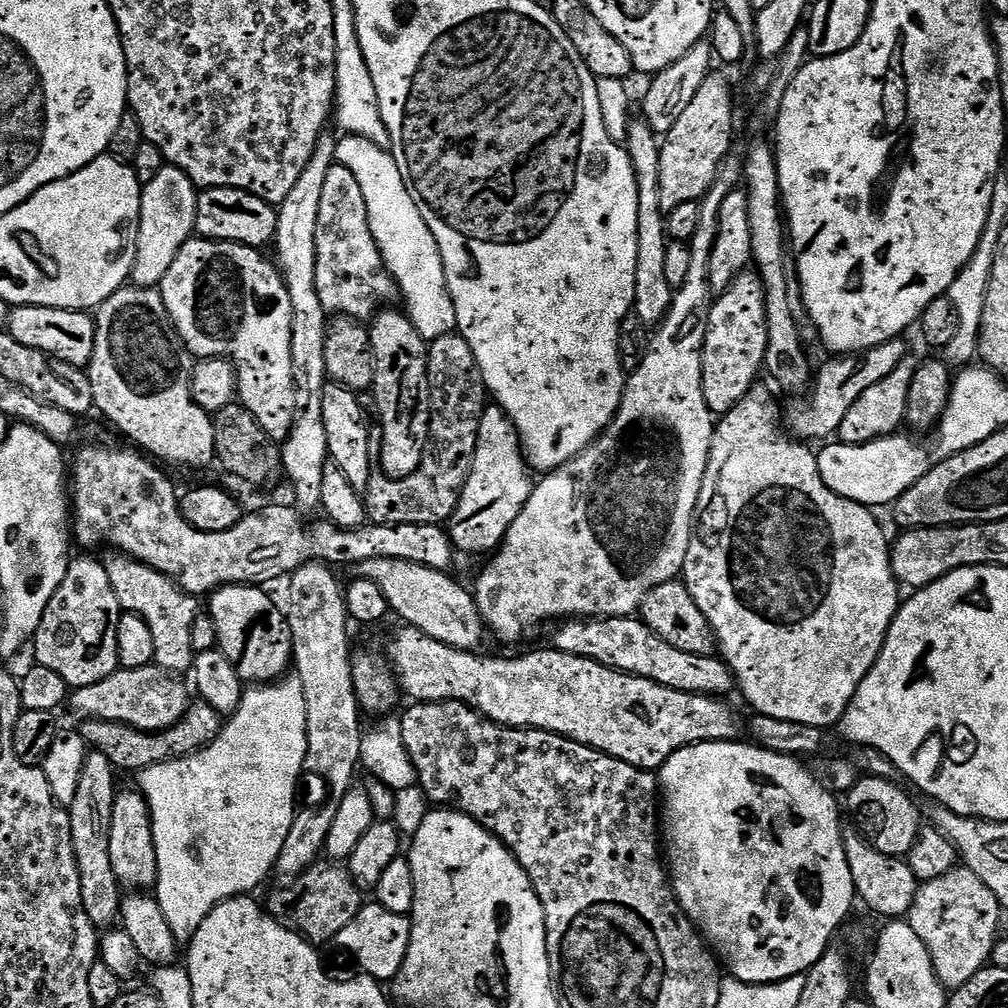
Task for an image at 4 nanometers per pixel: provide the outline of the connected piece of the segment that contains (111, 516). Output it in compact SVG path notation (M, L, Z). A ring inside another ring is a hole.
M88 444L77 450L76 461L73 464L71 461L70 464L70 508L74 513L75 543L77 540L84 550L92 550L88 548L96 548L99 544L109 544L110 547L116 548L112 550L117 553L128 555L162 573L188 595L204 596L215 592L217 588L225 588L228 584L268 586L271 580L284 575L287 577L309 562L329 566L348 563L358 565L370 558L392 558L402 562L414 562L427 568L451 569L454 549L445 529L435 524L378 525L368 522L358 528L340 528L331 520L320 518L317 524L307 528L304 525L305 517L295 507L268 504L261 512L252 512L249 516L247 513L240 523L230 530L199 532L191 528L180 513L180 501L175 486L155 468L157 465L147 455L128 448Z

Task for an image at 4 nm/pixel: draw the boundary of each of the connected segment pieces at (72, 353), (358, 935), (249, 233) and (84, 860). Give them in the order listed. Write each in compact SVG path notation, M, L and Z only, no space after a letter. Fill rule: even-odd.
M16 306L9 311L6 331L22 346L33 348L35 352L42 352L53 361L61 360L61 365L84 370L92 361L96 321L87 311L71 312L61 308Z
M369 902L358 910L354 922L348 923L336 935L335 947L349 952L356 959L356 964L361 968L365 977L377 982L390 982L398 974L402 962L406 958L406 950L410 946L410 930L412 921L402 914L390 914L382 905Z
M205 188L196 198L197 237L205 240L225 240L231 244L245 244L248 248L263 249L276 239L277 209L262 198L237 188Z
M92 750L85 755L82 774L78 778L78 790L67 809L70 818L70 834L74 846L74 858L78 866L80 893L86 918L97 930L108 930L117 923L120 915L122 885L110 866L110 838L108 837L108 816L111 813L118 785L117 773L111 762L101 752Z

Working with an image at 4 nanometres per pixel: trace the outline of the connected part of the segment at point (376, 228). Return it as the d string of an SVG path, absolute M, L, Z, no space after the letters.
M344 134L336 141L336 163L346 166L346 170L350 170L354 178L358 178L358 186L362 186L362 198L366 198L370 230L374 234L388 273L396 279L396 287L402 300L404 296L405 306L403 307L406 309L408 319L412 321L414 330L418 330L418 334L425 342L455 333L457 327L454 302L446 286L446 274L442 266L442 254L438 250L438 242L434 234L430 234L430 226L426 226L422 214L418 214L418 206L414 206L414 198L410 198L410 190L394 162L391 151L379 148L374 142L361 136Z

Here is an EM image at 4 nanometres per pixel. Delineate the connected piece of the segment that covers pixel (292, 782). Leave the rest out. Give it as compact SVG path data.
M295 674L285 675L283 678L263 686L252 686L244 693L236 711L227 717L220 733L202 750L190 754L186 758L178 758L169 764L159 764L143 768L138 773L139 791L148 802L148 813L152 816L152 837L158 858L158 874L154 899L160 903L162 914L166 914L166 922L170 922L170 930L177 942L187 942L202 926L202 922L224 900L233 900L236 896L247 896L255 893L255 888L269 875L273 875L276 859L282 850L282 842L286 834L290 834L290 826L296 817L298 796L294 789L297 787L300 774L304 771L304 731L306 730L306 706L302 694L302 682Z

